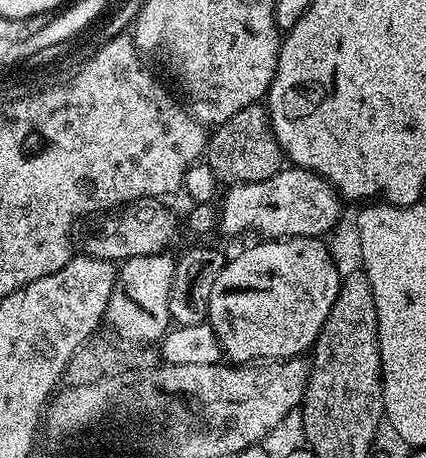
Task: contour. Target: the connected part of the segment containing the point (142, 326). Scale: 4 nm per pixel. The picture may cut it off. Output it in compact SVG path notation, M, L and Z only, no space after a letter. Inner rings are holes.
M157 252L151 256L136 256L121 261L116 268L116 288L124 299L117 295L108 298L105 327L115 332L119 341L130 344L150 344L161 341L170 331L172 321L168 310L168 298L172 290L175 257Z

